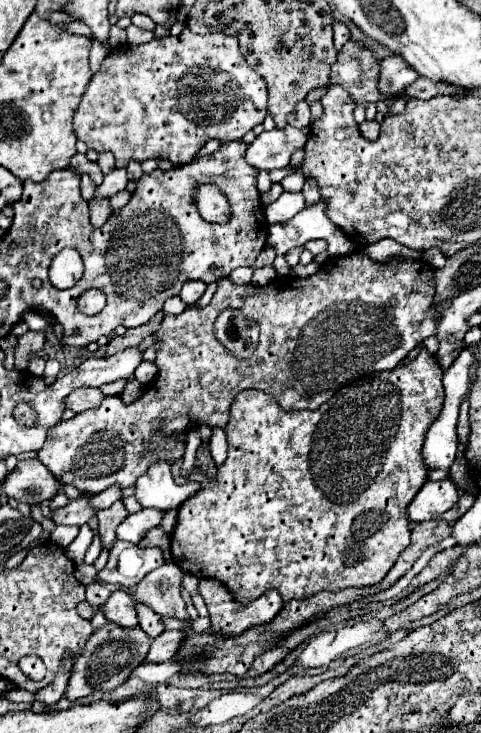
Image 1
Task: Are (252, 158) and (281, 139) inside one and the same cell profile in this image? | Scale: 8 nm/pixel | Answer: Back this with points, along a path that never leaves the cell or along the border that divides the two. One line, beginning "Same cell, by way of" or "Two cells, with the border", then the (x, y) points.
Same cell, by way of (266, 150)

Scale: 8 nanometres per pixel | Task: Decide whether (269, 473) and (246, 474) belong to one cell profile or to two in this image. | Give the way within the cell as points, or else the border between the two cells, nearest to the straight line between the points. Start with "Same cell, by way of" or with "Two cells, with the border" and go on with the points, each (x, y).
Same cell, by way of (263, 475)

